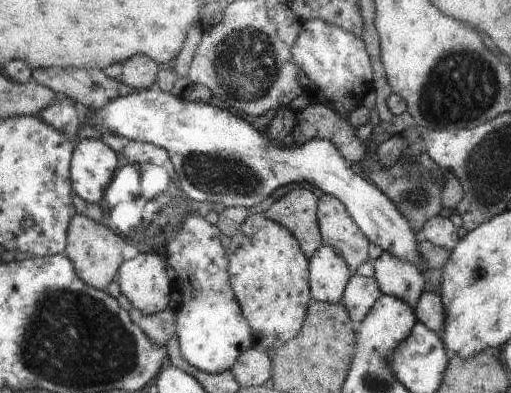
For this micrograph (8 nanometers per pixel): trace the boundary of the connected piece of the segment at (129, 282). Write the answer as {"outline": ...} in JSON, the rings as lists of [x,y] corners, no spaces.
{"outline":[[[139,253],[127,257],[117,281],[134,308],[143,314],[155,314],[169,306],[171,284],[157,254]]]}

